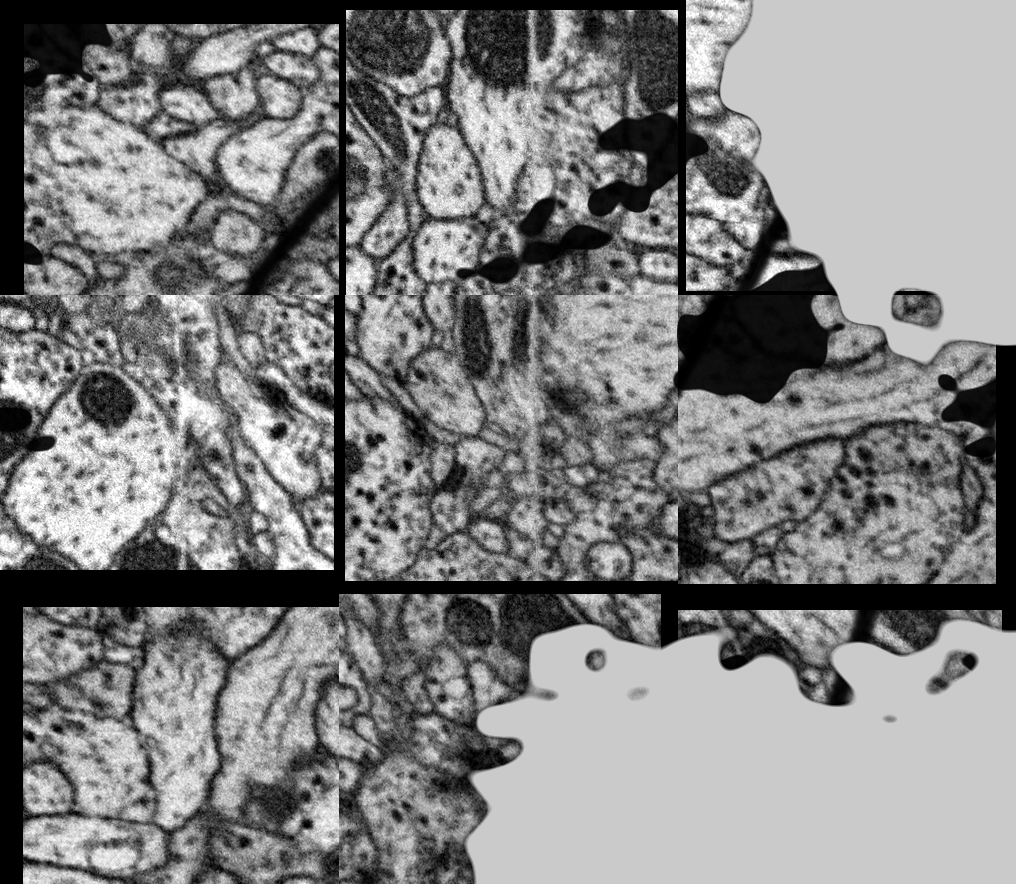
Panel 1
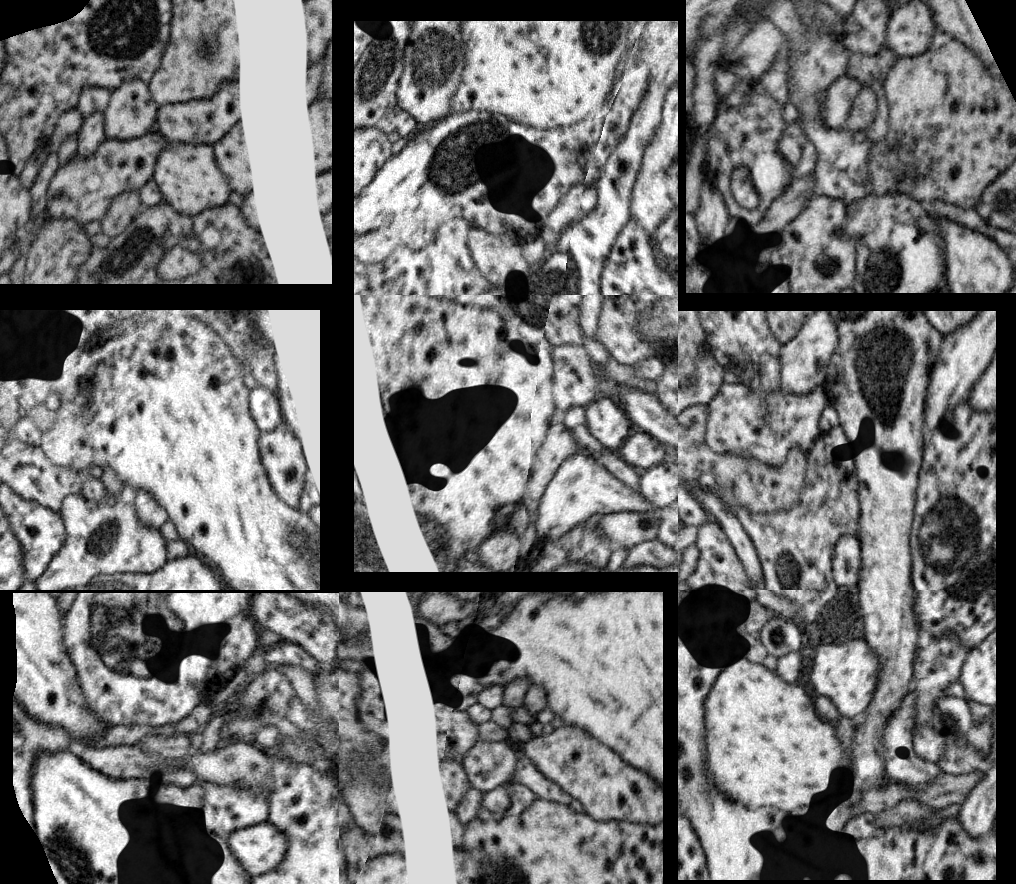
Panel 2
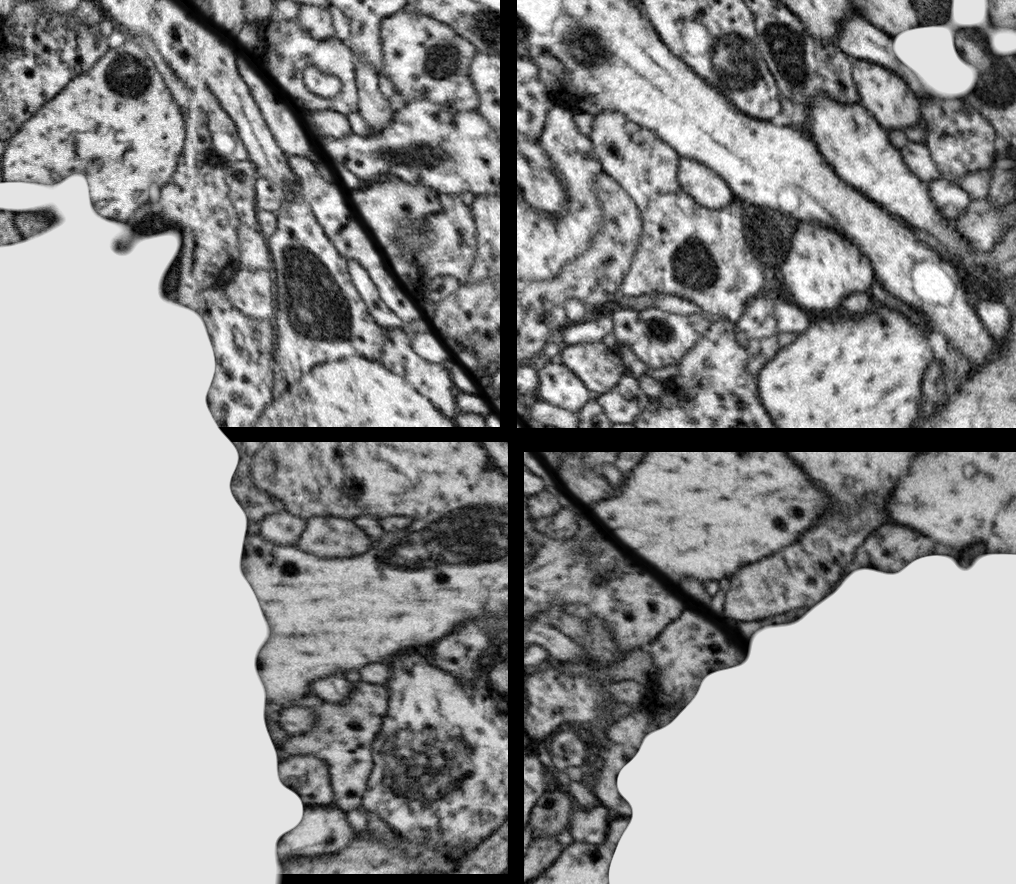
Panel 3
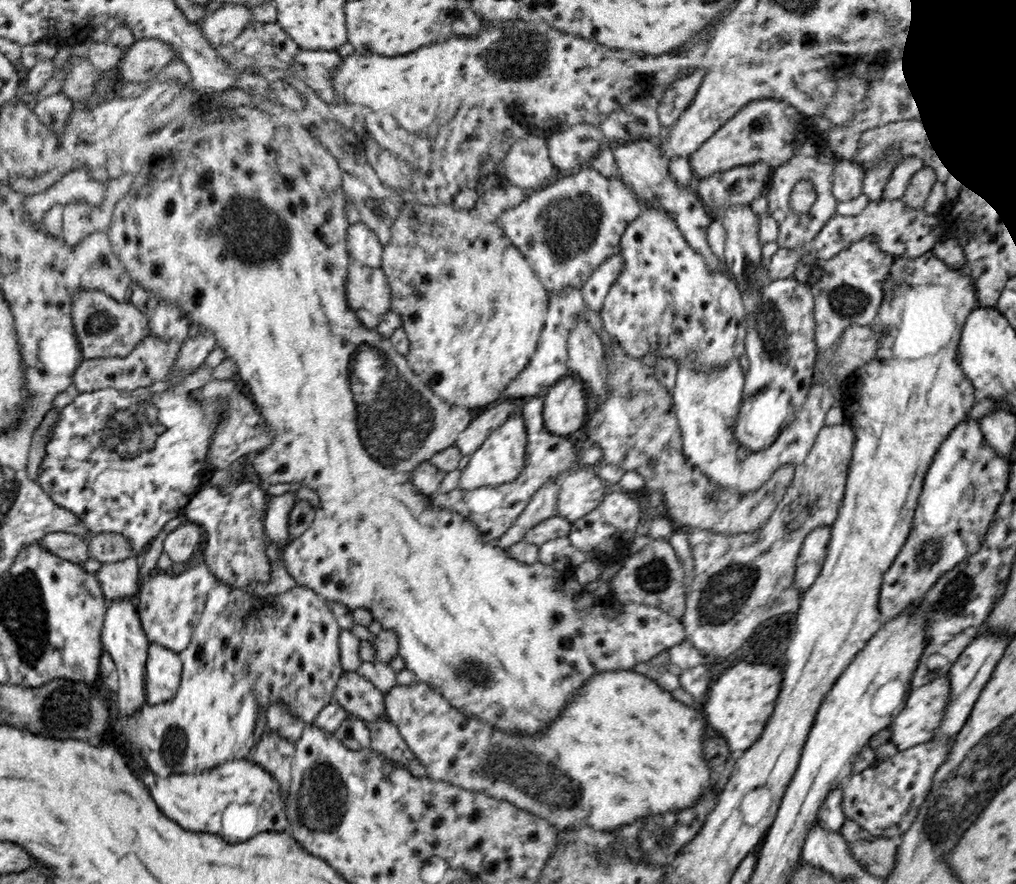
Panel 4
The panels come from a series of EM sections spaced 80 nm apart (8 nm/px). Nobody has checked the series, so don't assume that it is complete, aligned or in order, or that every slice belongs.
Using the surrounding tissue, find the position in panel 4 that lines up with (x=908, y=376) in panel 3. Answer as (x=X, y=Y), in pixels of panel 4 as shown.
(x=673, y=806)

